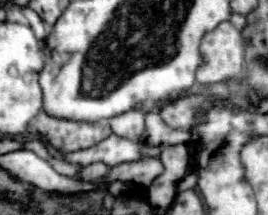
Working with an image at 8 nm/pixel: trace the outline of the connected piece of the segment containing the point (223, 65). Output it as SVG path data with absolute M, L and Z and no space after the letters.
M222 22L202 38L202 66L198 68L196 82L214 84L226 78L236 78L242 72L244 40L232 22Z

